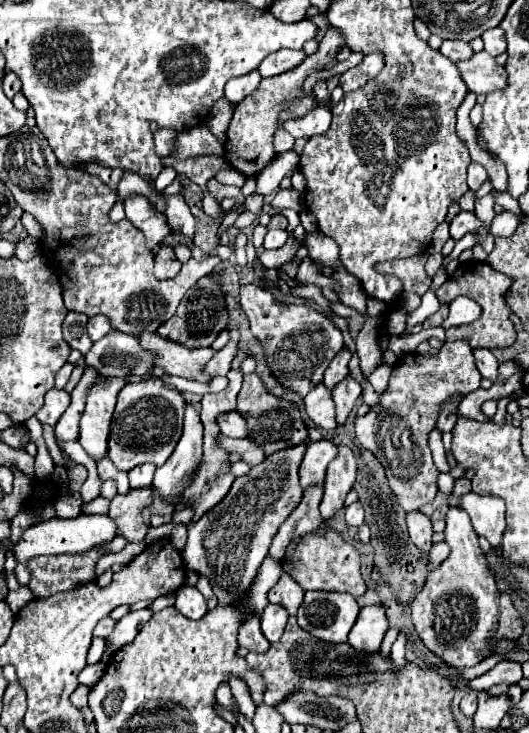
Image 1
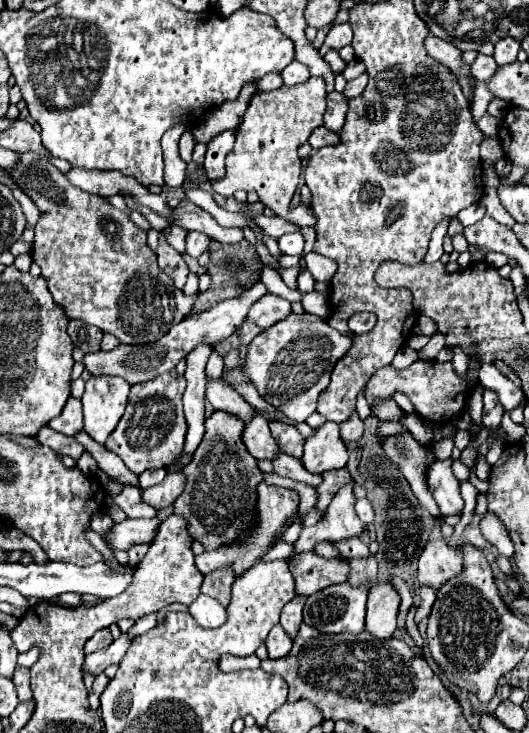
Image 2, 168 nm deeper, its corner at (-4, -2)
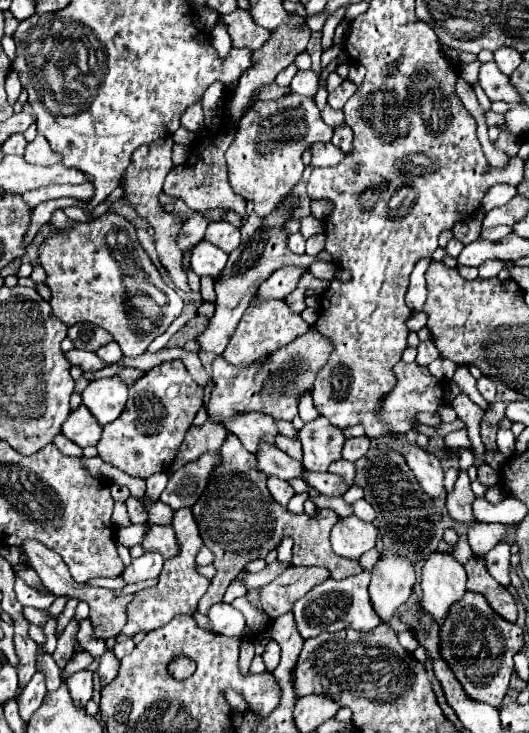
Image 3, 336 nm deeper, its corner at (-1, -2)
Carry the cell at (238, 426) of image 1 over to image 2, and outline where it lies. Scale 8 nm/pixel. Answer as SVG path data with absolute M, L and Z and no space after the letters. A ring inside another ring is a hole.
M254 416L244 426L242 440L244 440L244 446L248 448L248 452L254 458L272 460L278 452L278 444L274 442L274 438L270 436L270 430L268 430L268 420L262 418L262 416Z

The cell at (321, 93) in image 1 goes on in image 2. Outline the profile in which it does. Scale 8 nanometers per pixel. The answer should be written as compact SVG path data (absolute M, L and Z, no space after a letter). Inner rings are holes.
M330 92L328 94L328 108L324 112L324 126L340 132L340 128L344 126L344 116L348 110L348 98L340 92Z

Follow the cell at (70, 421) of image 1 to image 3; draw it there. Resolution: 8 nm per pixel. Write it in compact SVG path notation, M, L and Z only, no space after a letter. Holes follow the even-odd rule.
M147 498L143 500L143 504L147 506L149 522L151 522L151 524L171 526L171 522L173 522L173 510L171 510L167 504L163 504L163 502L149 502Z

